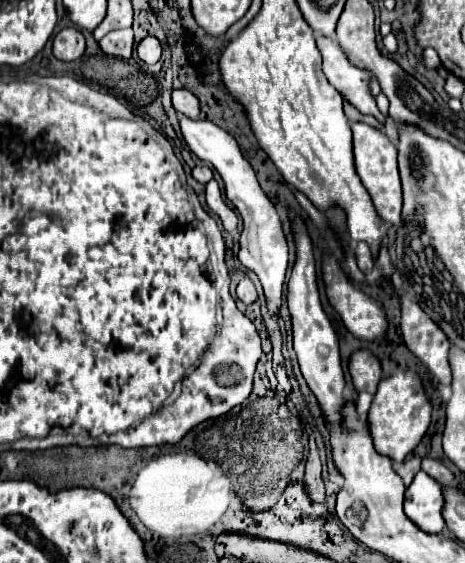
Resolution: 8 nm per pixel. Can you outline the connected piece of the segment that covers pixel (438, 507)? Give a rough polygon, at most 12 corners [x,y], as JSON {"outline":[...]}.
{"outline":[[419,471],[405,515],[425,533],[445,527],[441,485]]}

